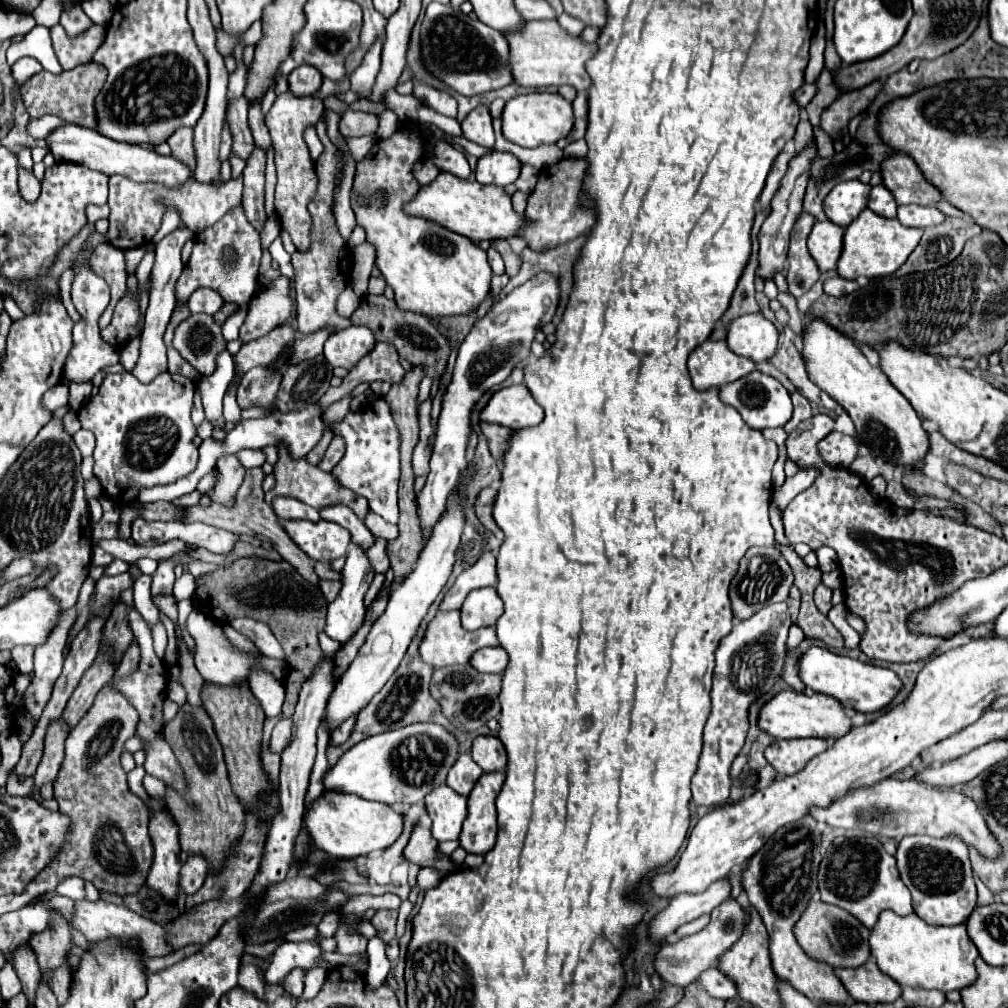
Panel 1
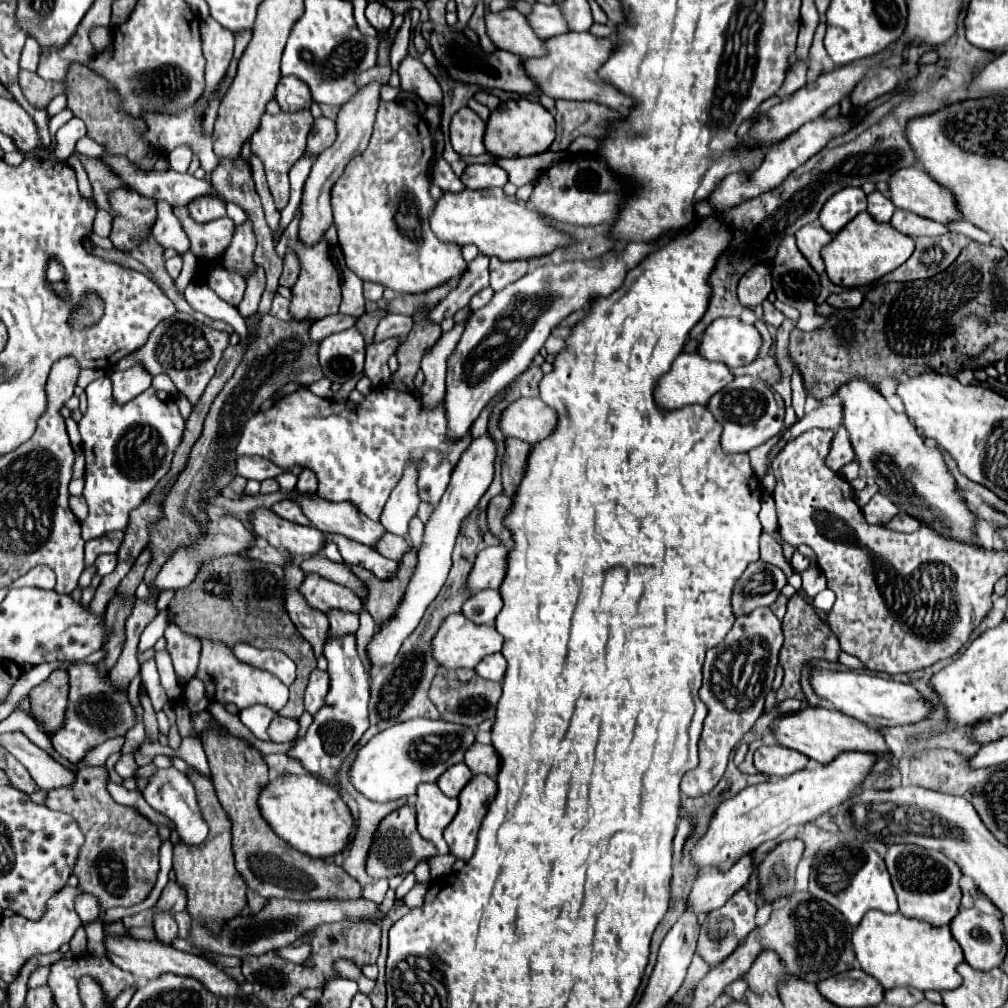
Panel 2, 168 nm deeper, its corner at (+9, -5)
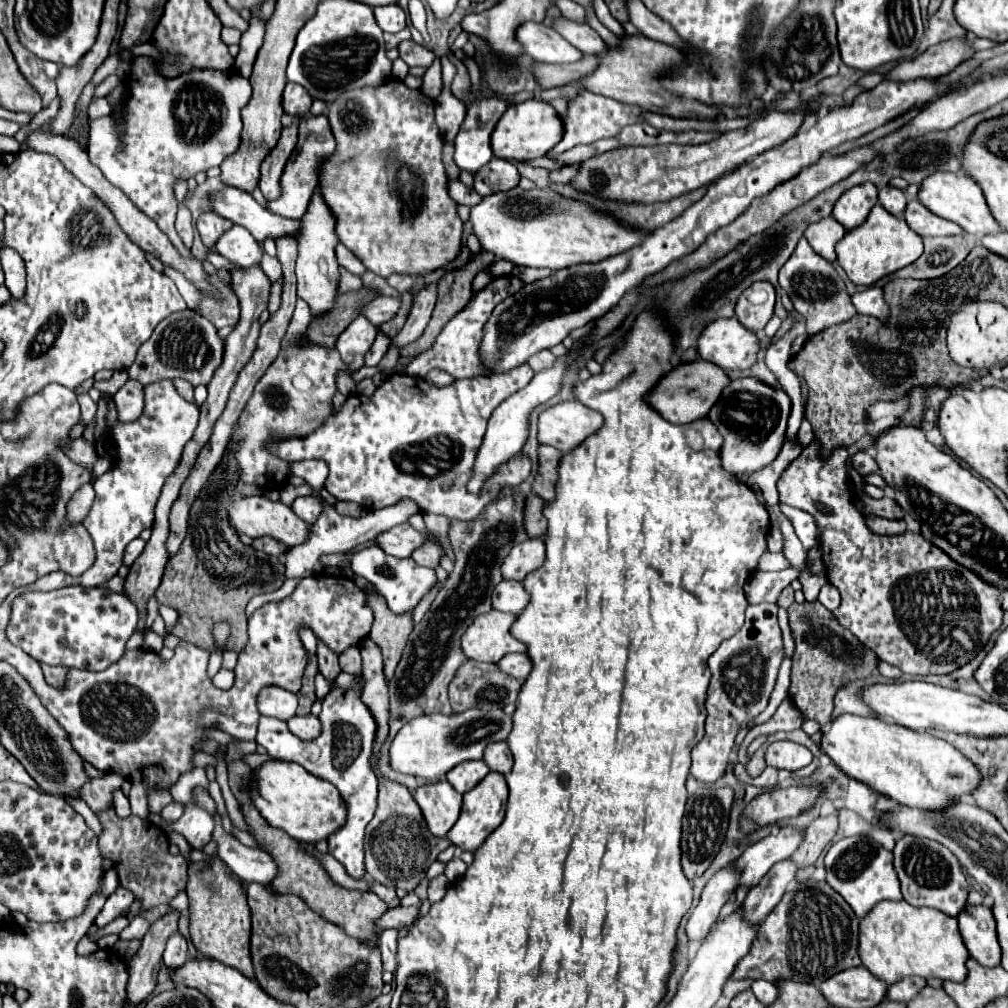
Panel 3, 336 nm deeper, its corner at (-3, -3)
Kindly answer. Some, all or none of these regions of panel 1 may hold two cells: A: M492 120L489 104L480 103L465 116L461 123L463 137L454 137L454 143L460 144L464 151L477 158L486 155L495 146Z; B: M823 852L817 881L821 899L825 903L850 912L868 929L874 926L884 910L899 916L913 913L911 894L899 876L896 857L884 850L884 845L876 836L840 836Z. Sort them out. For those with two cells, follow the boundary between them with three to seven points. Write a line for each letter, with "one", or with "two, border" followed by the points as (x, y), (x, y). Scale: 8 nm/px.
A: two, border (463, 137), (477, 143), (491, 149)
B: one

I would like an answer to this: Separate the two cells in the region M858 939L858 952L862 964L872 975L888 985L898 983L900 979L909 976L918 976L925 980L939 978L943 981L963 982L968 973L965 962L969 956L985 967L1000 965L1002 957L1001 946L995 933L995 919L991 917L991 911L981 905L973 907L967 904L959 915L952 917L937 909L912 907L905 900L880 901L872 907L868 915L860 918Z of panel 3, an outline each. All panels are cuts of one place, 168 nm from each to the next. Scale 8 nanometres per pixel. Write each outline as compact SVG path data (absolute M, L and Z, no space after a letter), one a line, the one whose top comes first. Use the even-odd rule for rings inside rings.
M905 900L880 901L872 907L868 915L860 918L858 939L858 952L862 964L872 975L888 985L898 983L900 979L909 976L918 976L925 980L939 978L943 981L963 982L968 973L965 962L970 955L959 932L957 919L937 909L912 907Z
M967 904L956 916L958 929L969 955L985 967L1000 965L1002 950L995 933L995 919L991 911Z

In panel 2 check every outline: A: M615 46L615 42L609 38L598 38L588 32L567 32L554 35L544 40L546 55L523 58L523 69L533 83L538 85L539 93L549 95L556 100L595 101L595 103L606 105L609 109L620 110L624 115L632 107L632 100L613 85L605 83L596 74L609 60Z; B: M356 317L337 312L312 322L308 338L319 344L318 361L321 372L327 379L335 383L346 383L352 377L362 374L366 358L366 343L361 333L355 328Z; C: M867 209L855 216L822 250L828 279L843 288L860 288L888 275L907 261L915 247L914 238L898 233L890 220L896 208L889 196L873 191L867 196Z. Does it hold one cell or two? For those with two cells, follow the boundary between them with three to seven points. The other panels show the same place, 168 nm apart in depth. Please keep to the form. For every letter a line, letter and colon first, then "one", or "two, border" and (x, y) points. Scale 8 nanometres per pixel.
A: one
B: two, border (353, 326), (333, 332), (318, 343)
C: two, border (865, 212), (879, 222), (889, 223)

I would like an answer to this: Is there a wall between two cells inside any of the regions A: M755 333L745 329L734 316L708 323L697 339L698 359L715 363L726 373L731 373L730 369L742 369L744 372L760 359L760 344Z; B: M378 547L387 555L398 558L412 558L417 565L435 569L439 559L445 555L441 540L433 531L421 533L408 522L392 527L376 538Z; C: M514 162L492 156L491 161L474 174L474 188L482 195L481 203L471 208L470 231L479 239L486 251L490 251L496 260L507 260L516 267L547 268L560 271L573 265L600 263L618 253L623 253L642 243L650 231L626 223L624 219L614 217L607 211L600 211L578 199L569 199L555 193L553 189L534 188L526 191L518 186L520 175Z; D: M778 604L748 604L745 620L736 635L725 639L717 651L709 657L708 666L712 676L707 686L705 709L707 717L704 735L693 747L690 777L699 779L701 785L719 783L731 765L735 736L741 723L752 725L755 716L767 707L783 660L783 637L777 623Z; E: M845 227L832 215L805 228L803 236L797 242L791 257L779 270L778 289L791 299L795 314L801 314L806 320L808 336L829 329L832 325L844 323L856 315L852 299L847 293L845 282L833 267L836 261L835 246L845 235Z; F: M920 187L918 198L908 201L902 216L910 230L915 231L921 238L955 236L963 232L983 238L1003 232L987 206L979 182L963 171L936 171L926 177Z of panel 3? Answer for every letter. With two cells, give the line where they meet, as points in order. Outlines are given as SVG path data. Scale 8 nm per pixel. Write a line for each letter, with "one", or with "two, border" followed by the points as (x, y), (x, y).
A: one
B: two, border (439, 544), (426, 542), (411, 554), (412, 557)
C: two, border (517, 186), (507, 191), (493, 192), (482, 197)
D: one
E: two, border (804, 236), (808, 244), (816, 252), (831, 262)
F: two, border (918, 198), (920, 202), (937, 215), (951, 220), (963, 231)

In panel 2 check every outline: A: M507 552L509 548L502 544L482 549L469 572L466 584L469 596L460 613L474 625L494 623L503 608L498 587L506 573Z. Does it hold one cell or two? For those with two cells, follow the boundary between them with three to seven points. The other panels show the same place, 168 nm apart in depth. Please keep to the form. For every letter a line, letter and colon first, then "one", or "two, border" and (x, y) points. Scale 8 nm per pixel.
A: two, border (497, 589), (482, 588), (469, 594)

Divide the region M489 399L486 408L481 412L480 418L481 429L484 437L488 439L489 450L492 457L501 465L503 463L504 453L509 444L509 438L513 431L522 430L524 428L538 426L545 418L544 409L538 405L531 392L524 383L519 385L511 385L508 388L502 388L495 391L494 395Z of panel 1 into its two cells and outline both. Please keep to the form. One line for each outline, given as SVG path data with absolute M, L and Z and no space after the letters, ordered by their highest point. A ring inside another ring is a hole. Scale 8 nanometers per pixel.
M524 383L502 388L491 397L480 414L484 422L518 431L538 426L545 418L544 409Z
M484 421L481 422L481 429L484 437L488 439L489 450L490 453L492 453L492 457L494 457L498 465L501 465L513 430Z

